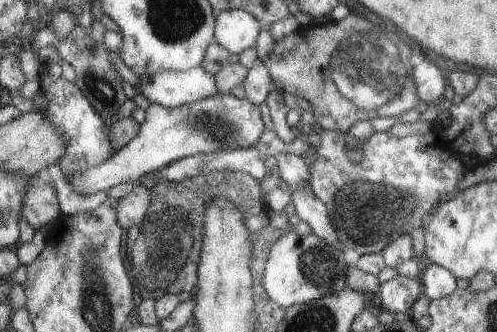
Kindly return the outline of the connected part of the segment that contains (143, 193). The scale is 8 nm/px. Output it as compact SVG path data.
M139 185L132 189L123 198L117 201L115 218L121 228L129 228L133 224L139 224L145 208L149 206L149 190Z

